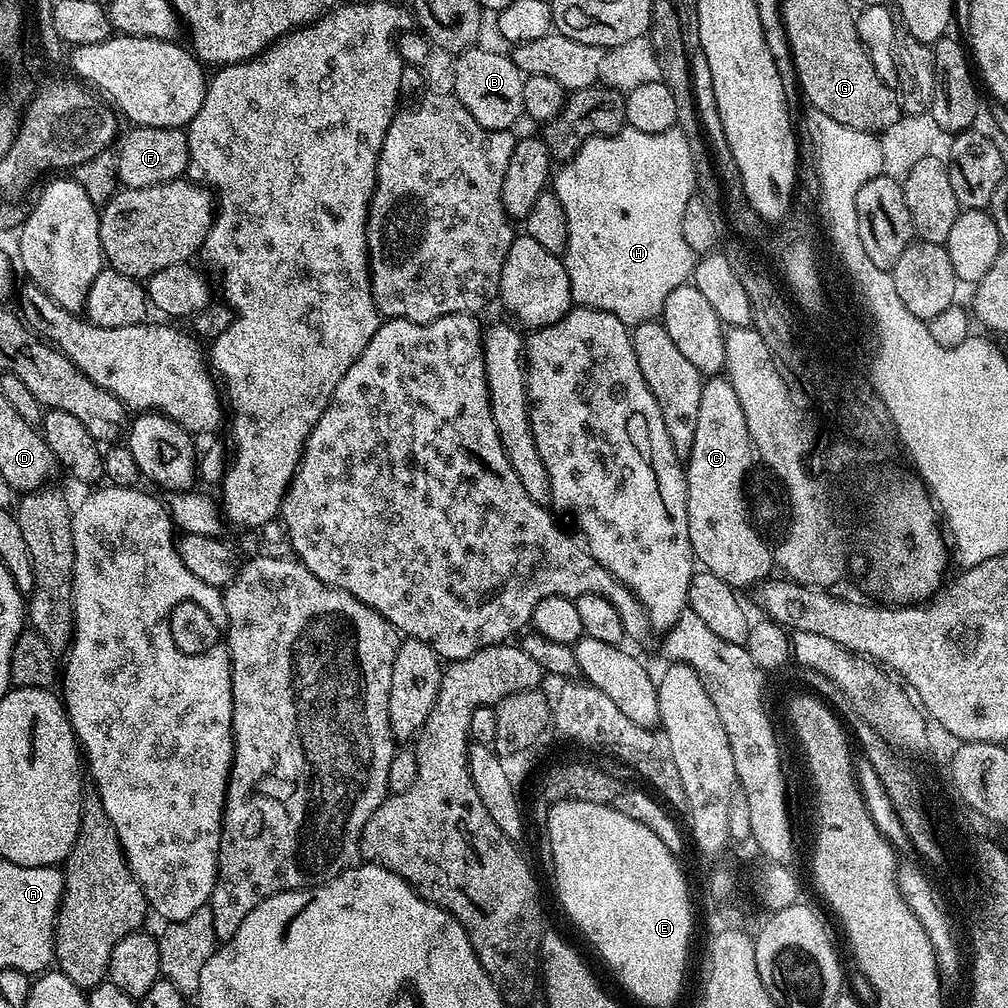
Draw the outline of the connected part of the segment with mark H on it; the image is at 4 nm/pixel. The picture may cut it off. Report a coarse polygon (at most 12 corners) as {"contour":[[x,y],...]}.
{"contour":[[626,126],[554,176],[573,305],[657,319],[698,259],[686,138]]}

